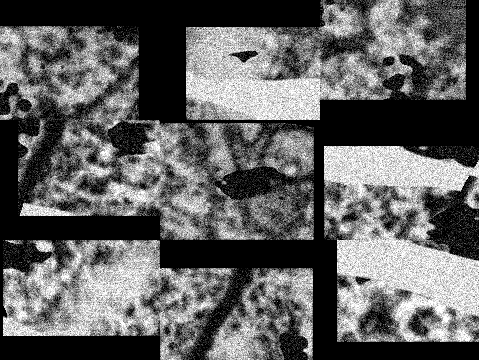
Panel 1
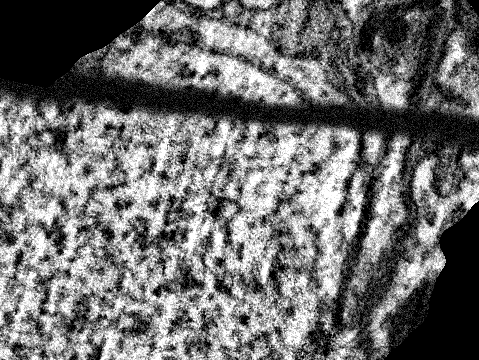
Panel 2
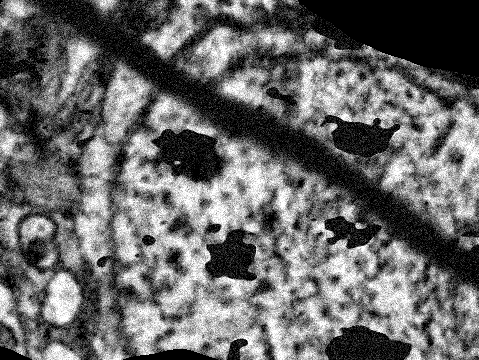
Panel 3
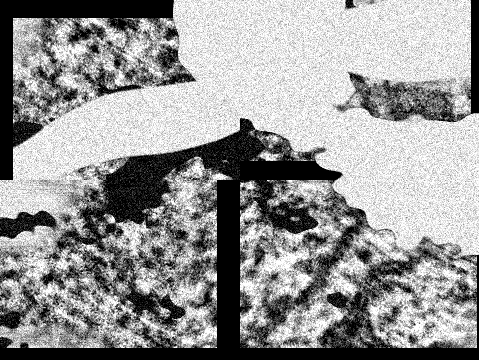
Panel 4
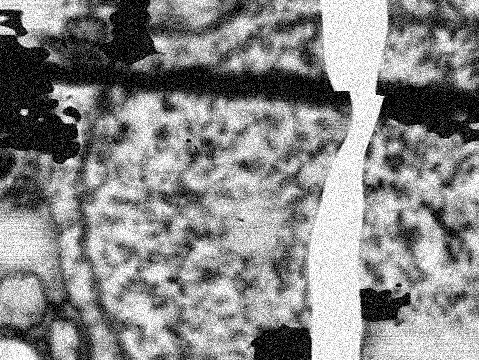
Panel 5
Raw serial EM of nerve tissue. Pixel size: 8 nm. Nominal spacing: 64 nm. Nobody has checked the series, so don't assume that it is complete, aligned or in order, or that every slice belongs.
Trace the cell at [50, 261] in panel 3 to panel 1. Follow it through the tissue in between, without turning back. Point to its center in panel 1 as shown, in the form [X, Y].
[287, 144]

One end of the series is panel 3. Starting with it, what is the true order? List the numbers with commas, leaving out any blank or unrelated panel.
3, 2, 5, 4, 1

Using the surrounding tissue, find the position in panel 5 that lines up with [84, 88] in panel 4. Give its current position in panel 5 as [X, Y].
[422, 233]

